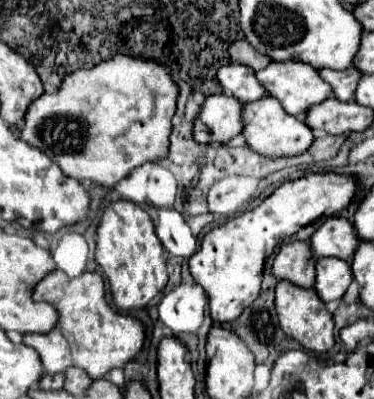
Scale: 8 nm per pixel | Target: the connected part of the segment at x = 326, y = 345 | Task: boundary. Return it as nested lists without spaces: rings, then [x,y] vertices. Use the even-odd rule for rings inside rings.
[[[287,280],[279,282],[275,288],[275,310],[279,324],[285,332],[287,338],[299,342],[303,348],[315,352],[315,354],[327,354],[333,344],[335,344],[335,334],[333,334],[333,318],[325,310],[325,302],[319,300],[319,296],[313,292],[313,288],[297,288],[295,284],[289,284]]]

